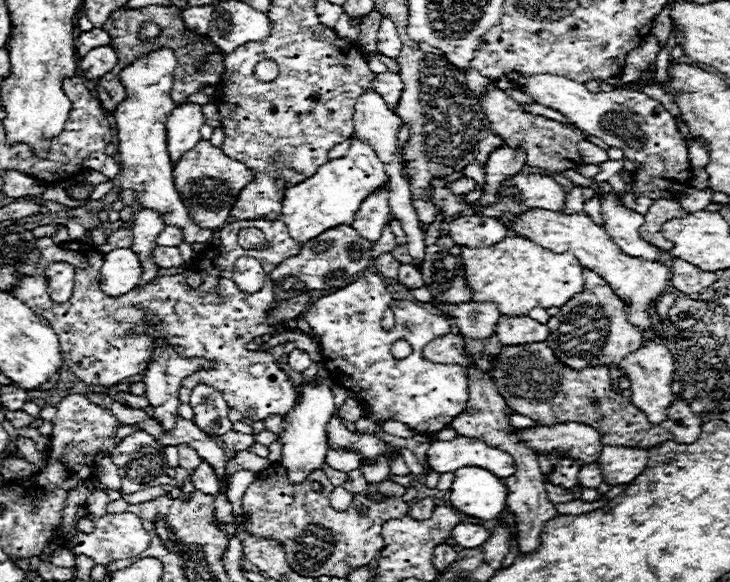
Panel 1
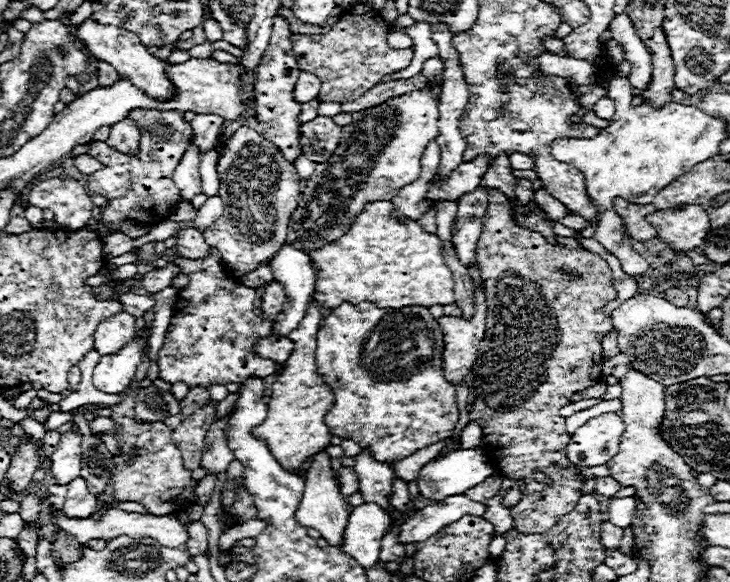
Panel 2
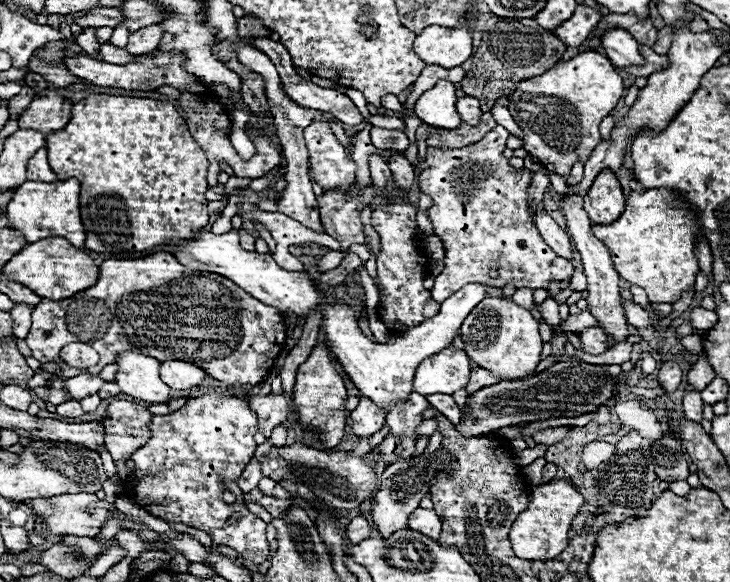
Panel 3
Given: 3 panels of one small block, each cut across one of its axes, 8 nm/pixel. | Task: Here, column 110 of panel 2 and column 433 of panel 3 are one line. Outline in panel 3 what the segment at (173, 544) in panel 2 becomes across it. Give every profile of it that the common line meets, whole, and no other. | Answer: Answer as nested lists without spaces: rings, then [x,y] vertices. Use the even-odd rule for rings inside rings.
[[[416,508],[410,516],[410,522],[408,526],[416,532],[422,532],[430,538],[440,538],[440,532],[442,532],[442,522],[440,522],[440,516],[434,512],[434,510],[426,510],[426,508]]]

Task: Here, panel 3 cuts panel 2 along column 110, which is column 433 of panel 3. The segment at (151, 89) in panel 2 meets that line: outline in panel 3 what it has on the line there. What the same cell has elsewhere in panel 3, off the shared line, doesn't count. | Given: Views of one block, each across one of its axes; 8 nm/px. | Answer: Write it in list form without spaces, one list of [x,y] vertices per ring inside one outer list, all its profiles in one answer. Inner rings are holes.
[[[466,14],[460,28],[426,28],[414,40],[414,52],[428,66],[442,66],[446,70],[460,66],[472,54],[472,30],[470,20],[474,14]]]

